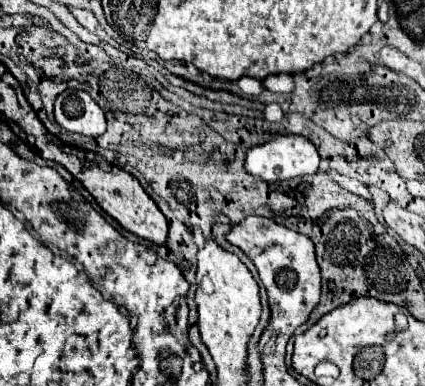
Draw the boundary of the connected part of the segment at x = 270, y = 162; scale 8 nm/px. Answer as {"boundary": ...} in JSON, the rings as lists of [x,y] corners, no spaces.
{"boundary":[[[275,136],[269,142],[255,146],[247,150],[247,172],[265,180],[265,182],[279,182],[279,180],[289,180],[297,176],[307,176],[307,174],[317,174],[319,170],[319,154],[317,148],[303,136]]]}

